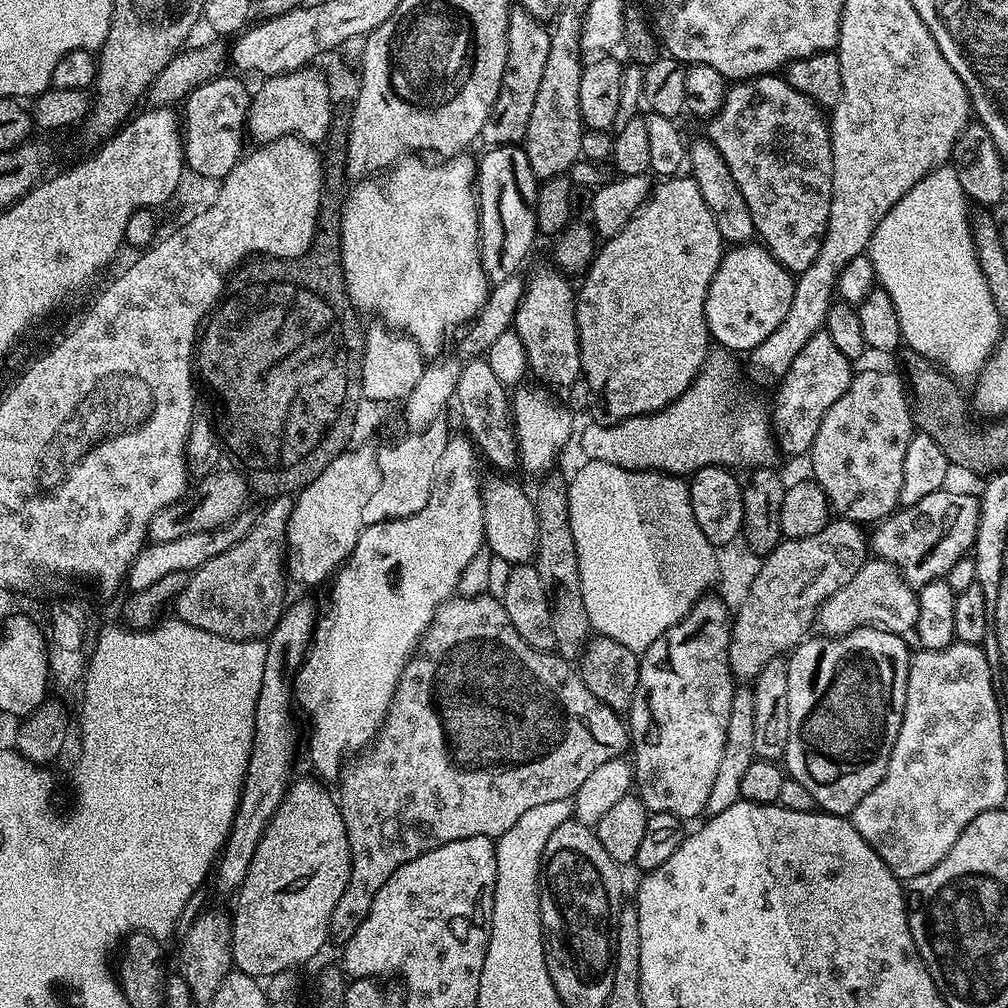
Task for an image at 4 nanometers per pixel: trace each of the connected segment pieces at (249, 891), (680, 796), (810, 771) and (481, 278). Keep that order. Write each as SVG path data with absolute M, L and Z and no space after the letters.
M293 779L284 794L284 800L270 818L250 870L235 893L236 913L231 913L232 962L235 971L245 972L257 978L279 977L287 968L304 964L320 952L324 943L329 943L328 927L330 914L346 890L350 878L350 842L346 838L346 822L342 822L339 803L327 792L319 779Z
M705 594L700 597L700 601L686 614L686 618L682 618L669 630L668 635L663 640L654 641L639 657L640 673L638 674L637 689L634 690L633 694L633 702L626 711L626 727L630 733L630 752L636 755L636 760L634 759L634 788L641 802L648 807L649 813L674 814L679 820L691 822L696 815L701 815L704 812L706 798L710 798L710 786L714 782L714 777L718 774L722 750L726 746L726 722L730 722L730 706L737 689L730 662L728 661L731 630L730 609L723 603L719 595Z
M869 626L856 628L845 636L814 636L801 640L786 660L790 730L782 764L791 779L810 790L817 809L848 816L886 774L904 717L910 651L904 645L903 635L887 632L885 628Z
M409 154L391 168L353 183L356 185L340 208L340 261L352 305L361 313L373 312L377 321L409 336L425 357L436 358L455 324L476 319L488 300L490 285L480 261L477 161L468 154L432 162L436 164L423 164L420 160L423 159Z

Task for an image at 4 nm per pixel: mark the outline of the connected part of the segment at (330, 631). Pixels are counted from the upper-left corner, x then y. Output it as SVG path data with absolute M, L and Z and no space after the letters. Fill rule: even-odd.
M453 435L448 441L446 450L442 450L442 458L438 458L436 467L436 477L432 483L432 493L422 510L418 514L407 516L401 520L384 520L381 524L371 524L369 528L364 529L364 533L358 538L354 550L349 554L347 560L336 569L331 577L330 585L332 589L328 592L328 605L322 608L316 621L316 631L312 633L312 642L308 645L308 652L304 655L304 662L296 672L294 677L294 704L297 709L300 708L308 715L308 720L312 723L312 733L307 733L306 748L308 744L308 760L312 763L312 768L321 781L335 781L341 775L345 767L344 755L352 748L365 749L372 740L375 739L377 732L384 726L384 719L388 717L388 707L392 705L392 699L396 693L396 687L400 681L400 675L411 660L416 647L420 645L420 640L424 636L424 631L432 624L434 614L447 600L452 599L459 586L459 579L462 578L462 572L470 564L478 552L485 547L484 539L484 511L482 510L482 480L480 476L480 464L478 451L473 441L467 435Z

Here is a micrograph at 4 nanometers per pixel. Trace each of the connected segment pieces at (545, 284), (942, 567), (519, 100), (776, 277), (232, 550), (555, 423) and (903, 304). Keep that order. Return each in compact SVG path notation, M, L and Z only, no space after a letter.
M540 268L532 277L527 277L514 319L514 330L526 349L529 373L533 377L536 375L541 385L557 384L564 390L582 376L576 325L577 289L574 284L572 288L568 281L571 279L563 271L552 268Z
M948 491L926 494L922 502L914 502L909 508L901 507L871 529L871 551L893 564L913 590L944 578L959 559L973 551L980 521L979 499L964 492Z
M514 6L508 12L508 53L506 54L506 70L502 74L502 86L498 90L498 98L490 110L490 118L486 118L486 126L482 126L482 140L485 145L498 144L523 145L526 138L526 126L530 126L530 114L534 110L534 102L538 95L538 82L542 82L542 73L546 67L546 57L550 55L551 31L543 28L541 19L526 9Z
M749 242L744 245L732 246L720 257L720 265L708 287L706 294L706 322L708 334L724 348L732 352L751 353L758 347L778 326L782 326L782 318L786 318L786 310L790 310L790 302L794 298L796 285L793 273L787 272L781 264L768 252L768 249L759 242Z
M291 495L269 499L268 504L252 522L252 528L217 557L210 558L201 568L192 572L186 586L178 593L174 601L175 619L185 620L198 630L218 634L231 640L259 640L267 637L272 627L280 620L286 607L284 584L286 585L286 541L288 538L288 519L292 513L294 500Z
M526 384L519 385L513 389L511 393L511 408L512 419L514 421L514 430L518 444L518 457L519 465L521 469L536 474L548 469L554 462L558 452L565 446L569 440L571 434L573 437L574 428L572 432L572 419L574 419L573 413L570 412L567 405L563 402L559 402L548 392L540 386L536 388L528 388Z
M951 166L936 168L926 174L926 178L914 182L914 186L910 186L910 190L898 198L886 218L878 222L866 253L873 264L879 287L888 291L894 302L894 310L898 310L898 326L904 335L903 343L925 356L929 362L939 361L953 378L979 377L1002 335L1000 311L994 306L990 286L986 286L986 278L978 266L968 207L970 201L962 190L962 182L958 182L956 169Z

